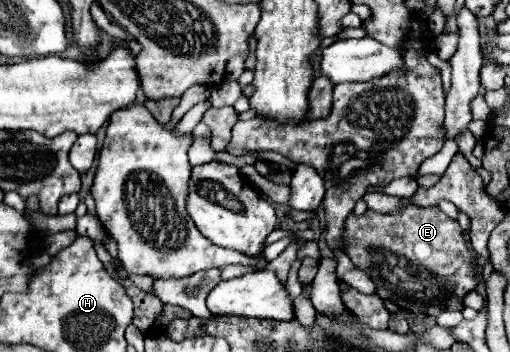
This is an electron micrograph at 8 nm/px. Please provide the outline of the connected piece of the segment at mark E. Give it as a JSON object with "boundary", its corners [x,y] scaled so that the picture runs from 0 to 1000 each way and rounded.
{"boundary":[[[800,580],[776,608],[729,597],[718,597],[710,614],[686,608],[667,676],[671,710],[686,739],[702,761],[725,773],[741,813],[737,835],[753,852],[769,852],[776,869],[859,898],[871,869],[906,875],[906,841],[937,807],[902,636],[878,619],[859,585],[820,591]]]}

